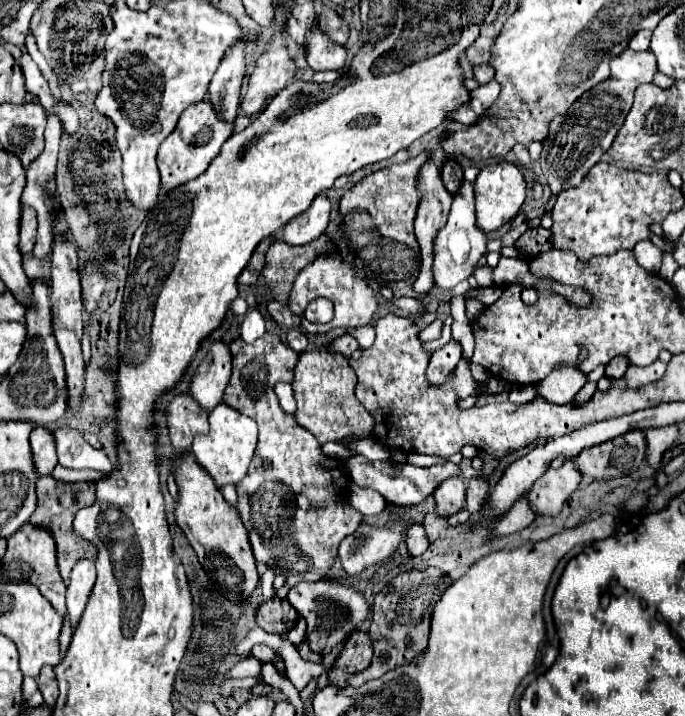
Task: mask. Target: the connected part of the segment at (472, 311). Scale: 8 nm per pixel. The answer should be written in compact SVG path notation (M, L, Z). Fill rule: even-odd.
M468 298L468 300L466 300L466 316L468 316L468 320L474 322L474 320L482 314L484 308L486 308L486 306L484 306L478 298Z

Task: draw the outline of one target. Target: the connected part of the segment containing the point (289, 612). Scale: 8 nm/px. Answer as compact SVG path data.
M274 598L270 602L264 602L256 614L258 624L266 632L272 632L272 634L290 632L296 626L298 618L300 618L300 614L294 610L294 606L282 598Z

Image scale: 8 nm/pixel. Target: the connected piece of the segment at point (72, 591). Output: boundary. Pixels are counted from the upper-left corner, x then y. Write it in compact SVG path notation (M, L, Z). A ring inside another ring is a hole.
M80 560L72 570L70 586L66 590L66 606L68 606L68 616L70 616L72 628L78 624L78 620L86 608L94 582L96 582L94 560Z

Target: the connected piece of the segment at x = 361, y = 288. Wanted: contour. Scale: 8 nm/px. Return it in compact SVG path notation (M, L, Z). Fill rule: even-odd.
M326 254L318 256L318 260L308 264L296 276L296 282L294 282L290 296L288 296L288 308L296 316L302 318L300 328L310 334L324 334L324 332L338 328L338 326L366 326L372 322L372 316L376 314L378 306L380 306L380 302L376 298L376 292L368 286L368 278L360 276L352 262L336 260L336 256L326 256ZM320 296L332 300L332 304L334 304L334 318L330 324L310 324L304 318L304 310L306 310L308 302L312 302L314 298L320 298Z

